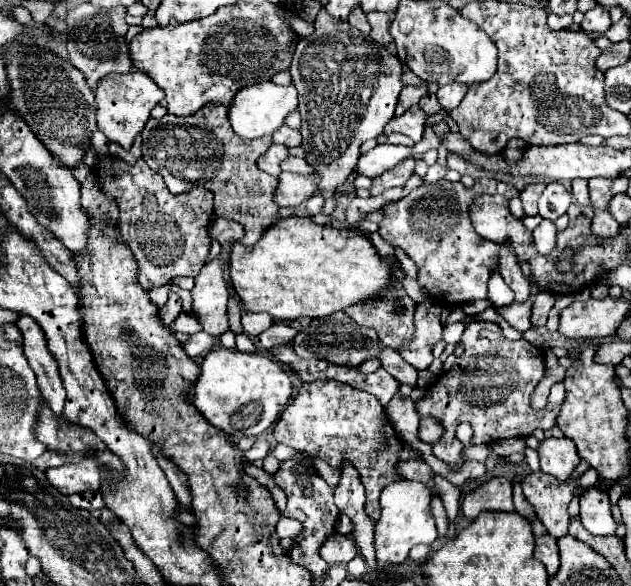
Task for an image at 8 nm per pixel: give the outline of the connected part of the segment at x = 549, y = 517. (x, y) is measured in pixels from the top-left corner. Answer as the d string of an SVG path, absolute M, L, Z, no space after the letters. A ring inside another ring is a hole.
M590 467L580 478L559 481L543 470L531 472L523 478L523 494L537 510L537 518L545 524L547 532L553 538L561 538L567 534L569 516L567 506L573 498L573 492L578 486L585 489L593 487L598 482L598 472Z

